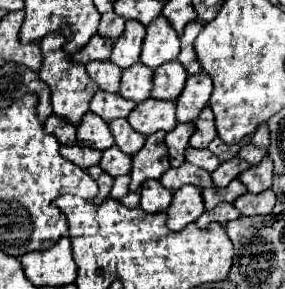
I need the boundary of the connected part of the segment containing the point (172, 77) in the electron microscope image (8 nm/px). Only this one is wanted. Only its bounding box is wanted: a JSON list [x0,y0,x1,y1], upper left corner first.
[152,60,188,100]

